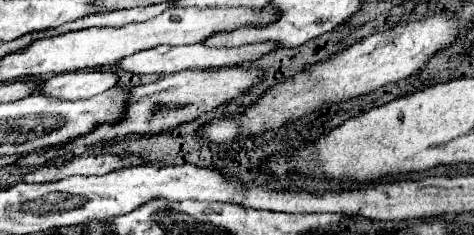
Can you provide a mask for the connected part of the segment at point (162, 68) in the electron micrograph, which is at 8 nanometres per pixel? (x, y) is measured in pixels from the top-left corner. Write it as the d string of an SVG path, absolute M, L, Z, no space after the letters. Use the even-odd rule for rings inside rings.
M200 44L192 46L156 46L144 52L130 54L128 58L122 58L114 64L116 72L128 72L128 74L174 74L176 70L184 68L220 68L220 66L234 66L238 62L248 62L252 58L260 58L266 52L274 50L274 44L254 44L254 46L240 46L240 48L206 48Z

